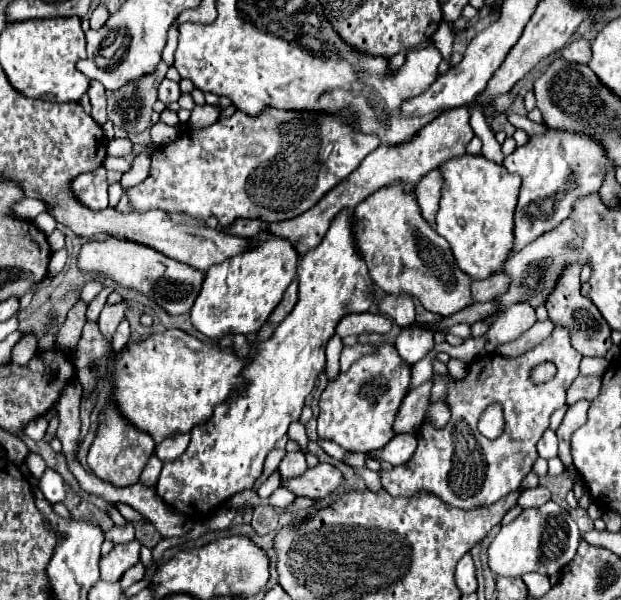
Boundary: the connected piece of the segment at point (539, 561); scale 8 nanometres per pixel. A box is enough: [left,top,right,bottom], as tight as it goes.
[487,501,579,577]

